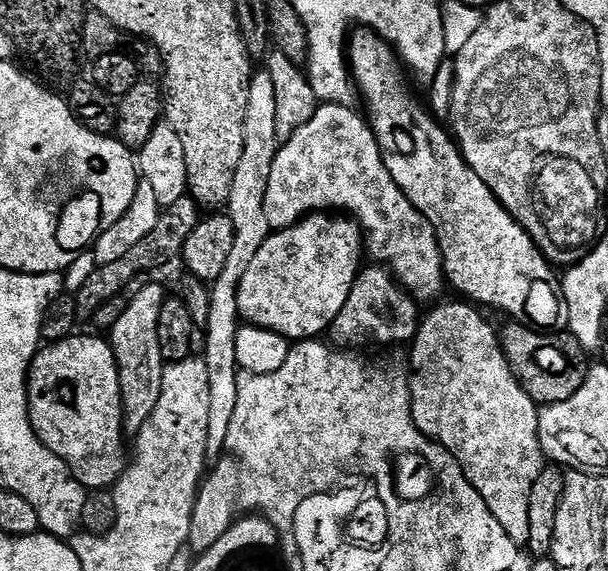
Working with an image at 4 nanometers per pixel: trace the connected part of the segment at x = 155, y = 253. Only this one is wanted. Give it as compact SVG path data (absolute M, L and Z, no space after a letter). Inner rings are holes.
M189 195L176 199L176 203L165 206L158 220L158 226L154 228L152 235L144 235L144 239L140 239L140 243L136 243L136 247L132 247L132 251L128 251L128 255L116 259L116 263L108 263L92 272L88 283L85 283L76 295L79 310L83 314L93 315L104 302L112 299L120 291L124 291L124 287L128 283L132 283L132 279L150 275L153 269L162 269L169 261L177 262L184 243L188 243L188 235L192 235L192 231L196 231L199 220L200 206Z

